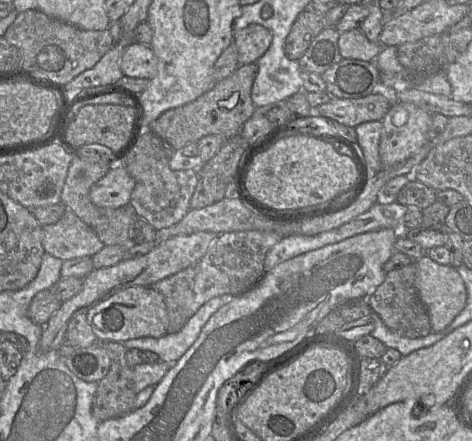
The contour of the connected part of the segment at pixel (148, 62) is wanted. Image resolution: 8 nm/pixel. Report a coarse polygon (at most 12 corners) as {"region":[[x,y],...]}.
{"region":[[133,42],[120,67],[125,76],[151,80],[157,58],[150,45]]}

